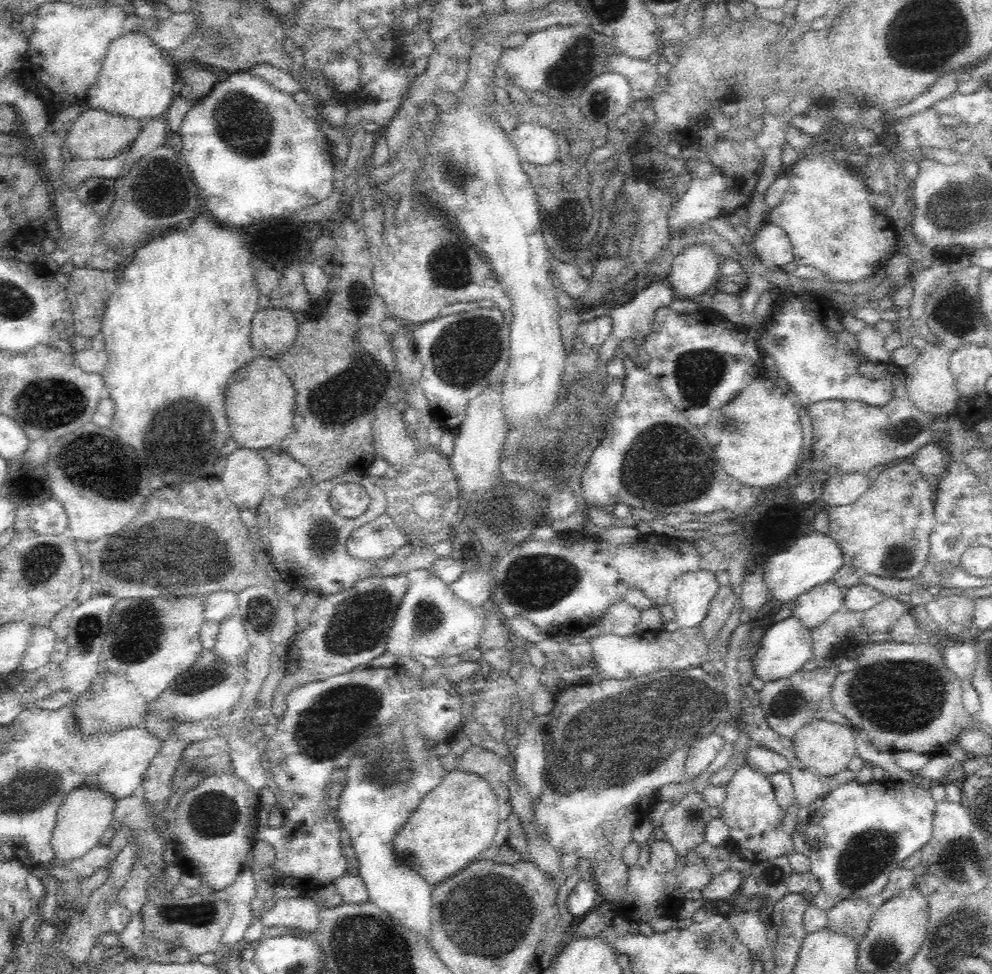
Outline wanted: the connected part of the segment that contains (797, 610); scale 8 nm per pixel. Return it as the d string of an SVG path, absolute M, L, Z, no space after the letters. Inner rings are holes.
M826 582L798 596L794 600L792 616L798 618L802 626L814 630L838 610L844 610L844 592L834 582Z

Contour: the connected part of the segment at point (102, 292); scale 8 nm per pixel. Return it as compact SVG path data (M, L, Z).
M96 268L72 270L66 292L72 304L76 336L86 336L86 340L92 340L102 332L108 296L114 294L118 276L118 272L104 272Z

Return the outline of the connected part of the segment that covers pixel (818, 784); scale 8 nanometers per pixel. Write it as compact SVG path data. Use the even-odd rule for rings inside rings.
M790 768L788 774L792 780L794 798L796 798L796 806L790 810L790 816L786 816L786 820L784 820L784 832L790 836L796 834L798 814L802 808L814 804L814 800L824 800L834 788L840 788L842 784L856 780L856 772L852 772L852 770L842 770L834 776L820 776L814 770Z

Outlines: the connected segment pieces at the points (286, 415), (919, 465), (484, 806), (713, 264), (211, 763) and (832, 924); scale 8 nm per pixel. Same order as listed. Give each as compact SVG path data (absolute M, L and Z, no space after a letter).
M256 356L250 364L242 366L228 384L226 390L226 416L230 424L232 440L236 440L238 450L280 448L280 444L294 432L294 412L296 412L296 390L282 372L282 368L272 358Z
M932 440L930 444L924 444L918 452L914 452L914 456L910 458L910 464L914 464L914 468L926 478L930 480L932 488L936 490L938 478L942 476L942 472L946 470L946 450L942 450L938 446L940 440Z
M454 770L444 776L442 784L428 792L420 808L404 824L402 832L394 838L394 856L398 862L422 874L432 888L442 880L472 866L482 852L494 846L494 836L500 826L498 796L490 784L470 772Z
M692 246L682 250L674 262L668 276L668 284L674 296L680 300L690 300L704 296L712 286L718 286L722 272L722 258L710 246Z
M210 736L204 742L186 746L172 780L172 790L182 796L214 774L234 774L230 746L224 736Z
M842 900L828 910L828 928L860 942L870 928L876 908L868 900Z

